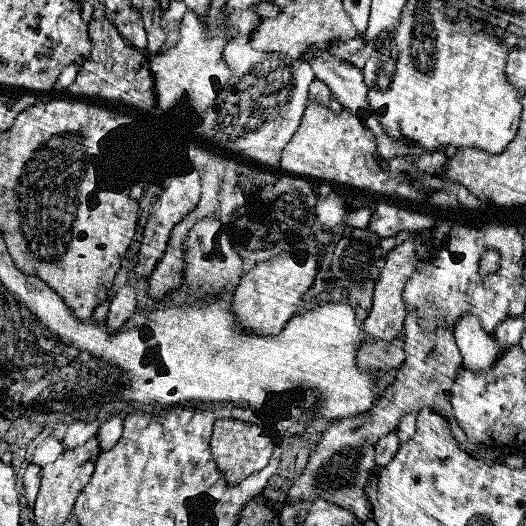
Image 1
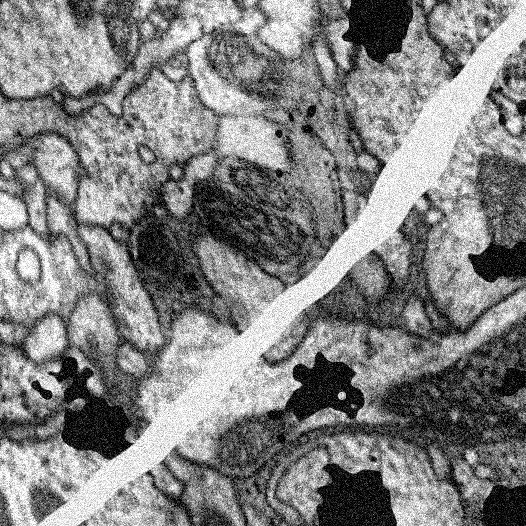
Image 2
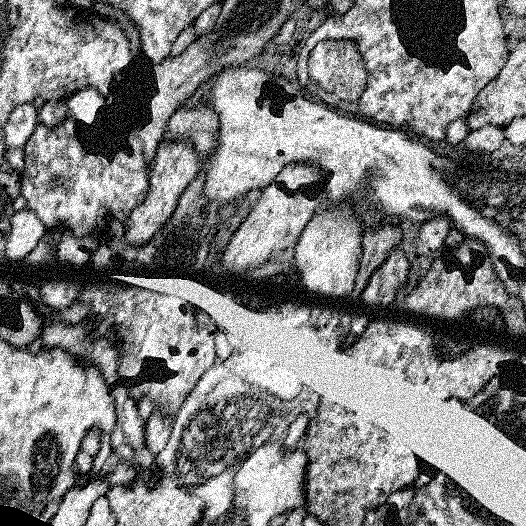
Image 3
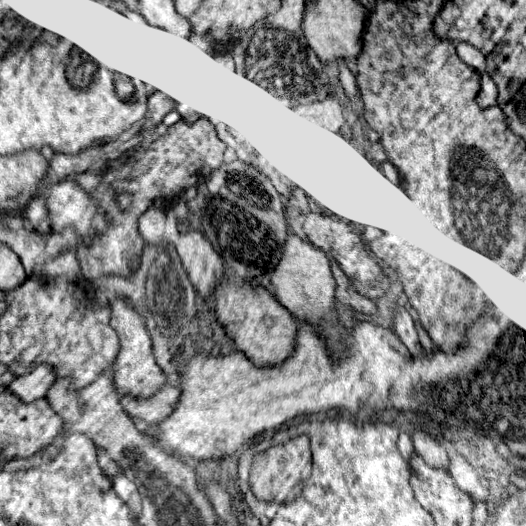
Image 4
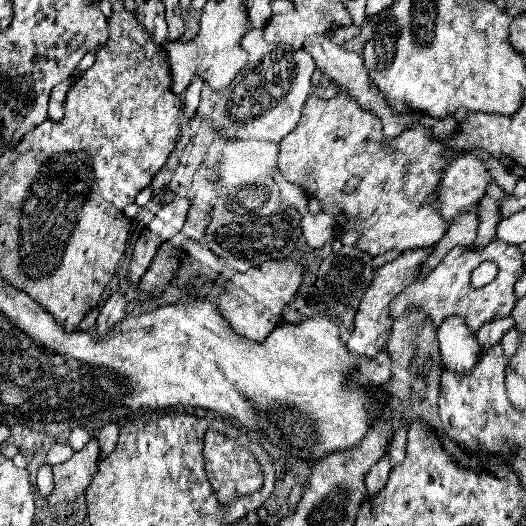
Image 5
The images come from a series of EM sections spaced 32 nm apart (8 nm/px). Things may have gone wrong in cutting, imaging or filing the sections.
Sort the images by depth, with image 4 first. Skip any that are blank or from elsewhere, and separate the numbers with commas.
4, 3, 1, 5, 2

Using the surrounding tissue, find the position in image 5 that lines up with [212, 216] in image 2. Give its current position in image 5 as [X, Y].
[283, 240]

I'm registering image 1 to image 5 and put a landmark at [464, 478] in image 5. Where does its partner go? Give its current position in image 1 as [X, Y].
[475, 466]

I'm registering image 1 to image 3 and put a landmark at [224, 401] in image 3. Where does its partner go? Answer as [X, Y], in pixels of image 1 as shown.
[261, 130]

